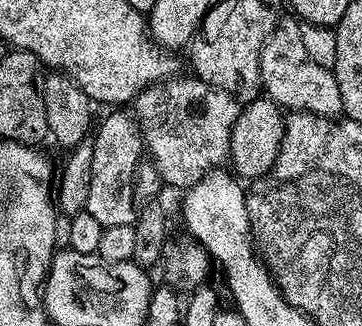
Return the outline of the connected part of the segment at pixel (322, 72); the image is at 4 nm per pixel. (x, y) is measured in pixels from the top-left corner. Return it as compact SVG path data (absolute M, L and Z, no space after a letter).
M278 19L276 23L268 29L265 41L261 47L261 86L266 97L273 100L285 110L294 112L310 112L316 116L327 116L337 118L342 115L341 99L339 98L339 86L335 82L330 69L319 66L307 55L307 49L303 46L303 34L301 24L296 19Z

